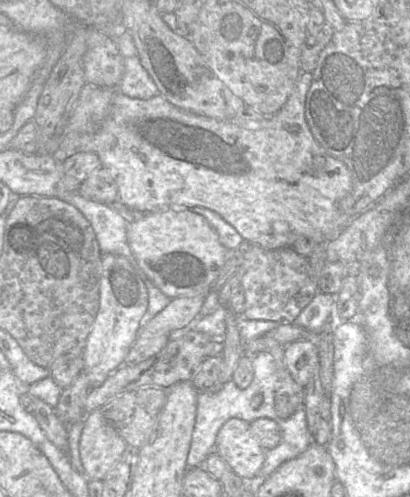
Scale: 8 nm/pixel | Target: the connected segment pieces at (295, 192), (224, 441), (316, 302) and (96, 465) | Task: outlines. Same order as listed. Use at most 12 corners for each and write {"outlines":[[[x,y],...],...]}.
{"outlines":[[[312,72],[252,126],[118,91],[79,152],[132,213],[200,206],[265,249],[327,243],[352,176]],[[231,418],[215,452],[242,479],[257,476],[266,451],[249,422]],[[318,292],[293,323],[318,335],[335,295]],[[100,409],[79,444],[86,478],[102,480],[127,443]]]}

